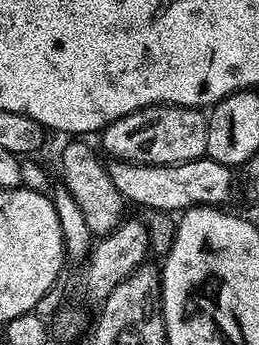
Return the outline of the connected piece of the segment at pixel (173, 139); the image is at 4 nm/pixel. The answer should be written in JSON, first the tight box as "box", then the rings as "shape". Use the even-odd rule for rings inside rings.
{"box":[102,106,208,166],"shape":[[[148,106],[105,126],[102,131],[104,146],[112,150],[113,159],[146,166],[177,166],[193,162],[208,152],[208,118],[202,115],[200,110],[188,110],[184,106]]]}

